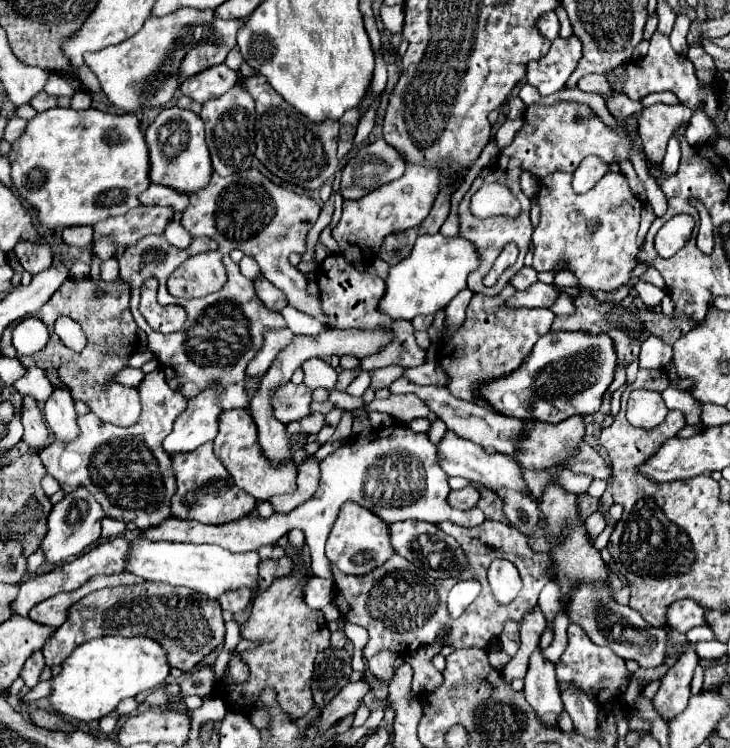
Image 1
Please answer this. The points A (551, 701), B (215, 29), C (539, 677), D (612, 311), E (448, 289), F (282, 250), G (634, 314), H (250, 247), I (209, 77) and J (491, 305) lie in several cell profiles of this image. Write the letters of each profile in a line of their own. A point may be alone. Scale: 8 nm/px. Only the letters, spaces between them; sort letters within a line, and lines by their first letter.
A C
B
D G
E
F H
I
J

